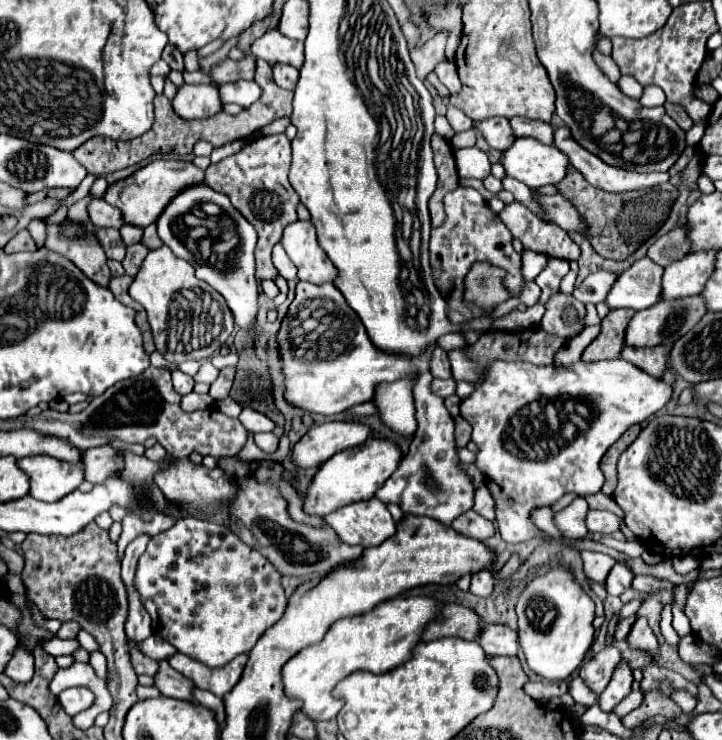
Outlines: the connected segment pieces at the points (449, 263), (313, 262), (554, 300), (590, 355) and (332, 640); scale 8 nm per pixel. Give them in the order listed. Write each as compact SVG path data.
M457 187L455 191L445 195L445 213L447 219L441 227L431 229L431 241L429 241L429 255L431 255L431 269L433 269L433 281L439 289L439 293L445 297L447 303L447 317L453 325L469 323L477 317L485 317L491 311L479 309L473 305L473 301L465 301L465 277L473 263L477 261L489 261L491 265L497 265L505 271L503 285L511 297L519 297L521 289L525 285L523 273L521 273L521 255L513 249L511 233L499 219L499 215L489 207L489 203L469 187Z
M295 221L283 231L281 239L289 259L299 269L301 281L333 283L337 279L337 267L325 257L325 251L317 245L315 227L311 221Z
M553 293L545 303L545 315L541 319L541 327L559 337L571 337L585 327L585 305L567 293Z
M615 309L601 321L601 333L597 339L585 349L583 361L599 361L599 359L615 359L623 349L625 327L629 319L635 315L635 309Z
M429 595L405 599L397 597L377 605L377 609L369 613L335 621L319 643L303 649L285 663L283 667L285 693L289 697L301 699L303 701L301 711L307 713L313 721L333 719L343 709L343 701L333 697L335 685L345 675L357 669L385 673L391 671L393 667L403 665L409 657L413 657L413 649L421 641L421 629L425 629L425 625L429 625L429 621L437 617L437 609L441 609L441 603Z

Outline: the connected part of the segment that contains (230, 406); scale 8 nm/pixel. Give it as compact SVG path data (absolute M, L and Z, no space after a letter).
M227 397L216 403L216 409L229 417L237 418L242 411L242 406L231 397Z

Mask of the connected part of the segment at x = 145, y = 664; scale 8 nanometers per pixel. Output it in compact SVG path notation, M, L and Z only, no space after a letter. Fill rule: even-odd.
M127 641L129 645L129 655L131 655L131 665L135 669L135 673L145 673L145 675L155 675L157 671L157 661L153 661L151 657L145 657L139 649L137 649L137 641Z

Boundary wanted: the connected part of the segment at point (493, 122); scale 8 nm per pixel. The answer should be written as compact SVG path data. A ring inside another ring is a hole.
M503 117L485 119L485 121L477 123L477 127L483 133L483 137L487 139L487 143L499 151L505 151L517 139L517 137L513 137L513 129L511 129L509 121Z

